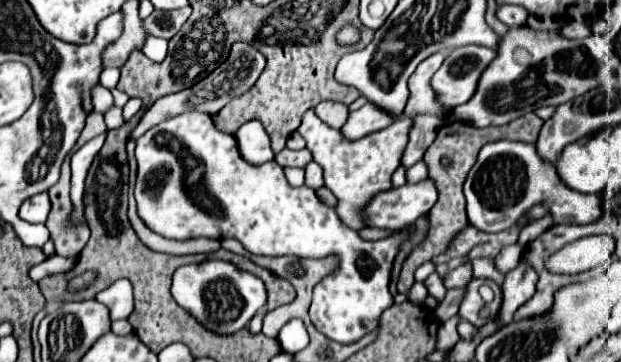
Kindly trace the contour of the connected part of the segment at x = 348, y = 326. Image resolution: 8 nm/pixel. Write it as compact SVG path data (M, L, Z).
M188 111L188 113L182 113L182 115L176 115L156 127L152 127L150 131L146 131L140 139L136 139L136 159L138 159L138 181L136 181L136 189L134 189L134 195L136 195L136 203L138 203L138 215L140 219L144 219L144 223L152 229L152 231L158 231L158 235L164 235L168 239L192 239L192 237L212 237L212 239L224 239L224 237L234 237L238 239L250 253L256 253L256 255L296 255L296 257L328 257L328 255L338 255L340 257L340 269L328 277L324 277L320 281L320 285L316 285L314 289L314 297L312 297L312 305L310 305L310 321L312 325L322 333L326 335L328 339L336 341L336 343L342 343L342 345L350 345L350 343L356 343L360 341L366 333L370 333L378 321L380 321L380 315L394 305L394 297L390 293L390 273L392 273L392 263L400 251L400 247L410 239L410 231L412 227L406 227L402 231L396 231L394 235L390 235L388 239L380 239L380 241L364 241L358 237L356 231L352 231L346 223L342 223L342 219L338 217L335 208L329 207L324 204L316 195L316 191L312 191L310 187L302 185L302 187L290 187L290 183L286 183L286 177L284 177L284 169L276 163L276 161L268 161L264 165L250 165L246 163L240 153L238 153L238 147L236 147L236 139L228 133L222 133L222 131L216 131L214 123L212 123L212 117L206 115L206 113L200 113L200 111Z

